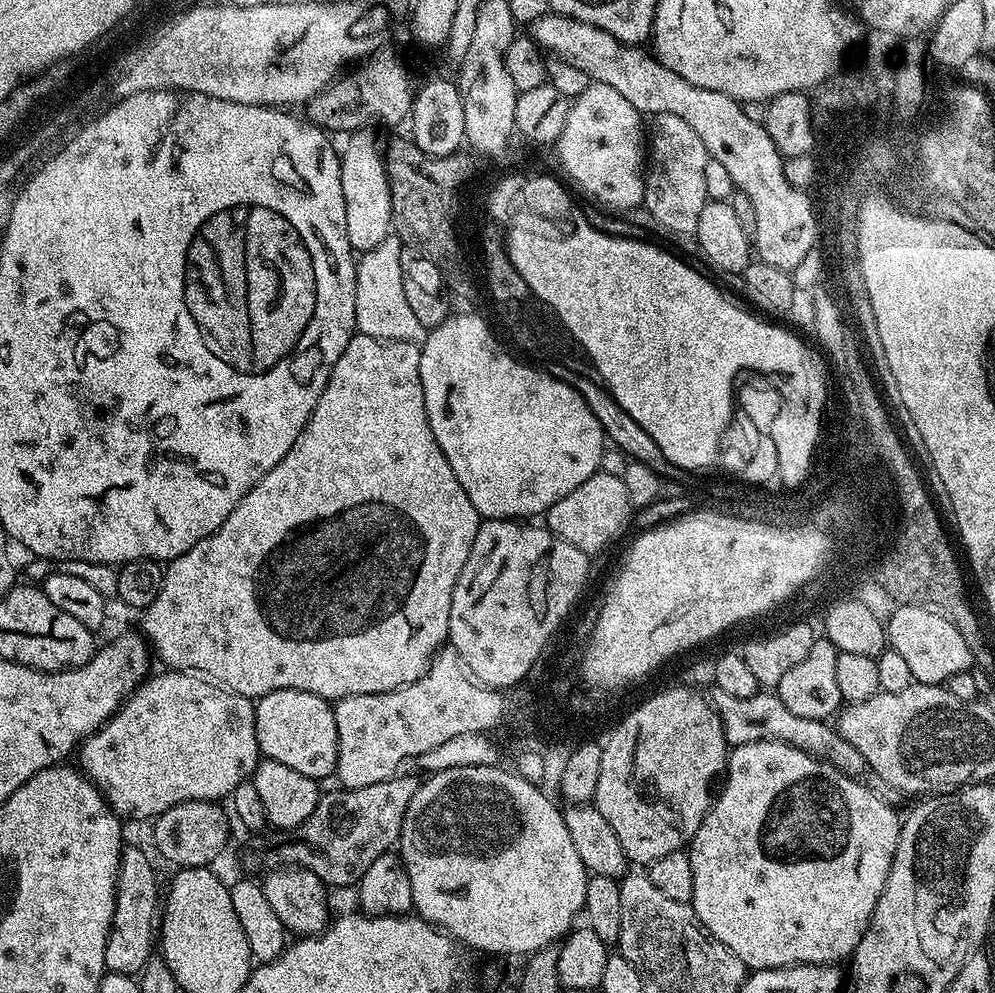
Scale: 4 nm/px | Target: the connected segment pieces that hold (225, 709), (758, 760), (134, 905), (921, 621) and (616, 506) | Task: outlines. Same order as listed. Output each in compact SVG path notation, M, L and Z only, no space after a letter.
M164 670L161 676L149 675L144 683L132 691L132 695L93 736L88 736L82 741L78 748L79 756L78 767L80 771L104 793L104 798L112 807L112 811L121 818L129 816L132 820L149 819L148 821L151 821L153 818L162 815L166 810L170 810L175 804L181 804L182 802L190 802L191 800L220 802L223 801L223 796L224 799L231 797L232 791L251 777L256 770L256 765L262 759L258 738L256 737L256 705L249 697L231 692L229 688L223 687L203 675L179 670Z
M777 740L735 745L728 753L726 779L723 784L724 789L721 792L719 789L712 808L706 814L702 826L698 826L687 849L690 866L694 870L694 898L691 906L704 929L736 955L748 970L788 968L792 964L836 964L841 962L840 960L847 961L866 934L868 923L874 914L874 906L878 906L878 898L890 874L902 823L901 817L899 815L896 817L897 809L886 803L882 797L872 793L859 780L852 780L839 772L827 760L799 752L794 746Z
M125 847L120 853L120 869L116 879L116 905L110 934L106 938L105 969L109 972L136 976L144 971L149 960L154 956L154 941L158 936L158 913L162 908L162 888L156 885L156 868L152 860L140 848Z
M904 605L894 610L886 621L886 640L909 664L910 674L917 684L947 685L954 674L962 674L973 667L974 661L966 638L958 634L954 622L946 622L942 614L922 606Z
M601 470L586 478L586 482L578 486L578 490L570 490L566 498L558 498L558 502L548 508L546 527L549 532L578 546L578 550L595 554L602 551L611 540L619 538L620 531L627 526L632 513L634 507L626 492L622 475Z

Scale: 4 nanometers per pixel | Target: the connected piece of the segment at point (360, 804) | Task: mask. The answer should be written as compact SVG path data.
M397 774L388 780L374 782L374 786L325 791L314 814L310 814L299 828L289 831L281 844L273 846L275 863L280 866L311 866L322 873L325 885L333 889L359 885L362 874L370 870L374 858L393 851L400 839L406 806L410 806L410 798L414 798L421 783L421 777Z

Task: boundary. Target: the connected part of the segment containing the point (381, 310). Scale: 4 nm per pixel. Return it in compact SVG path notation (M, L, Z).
M395 234L389 236L374 250L363 253L356 262L356 332L361 336L393 340L394 342L410 342L423 345L429 329L418 322L406 299L406 290L402 290L402 274L406 260L400 257L402 243Z

